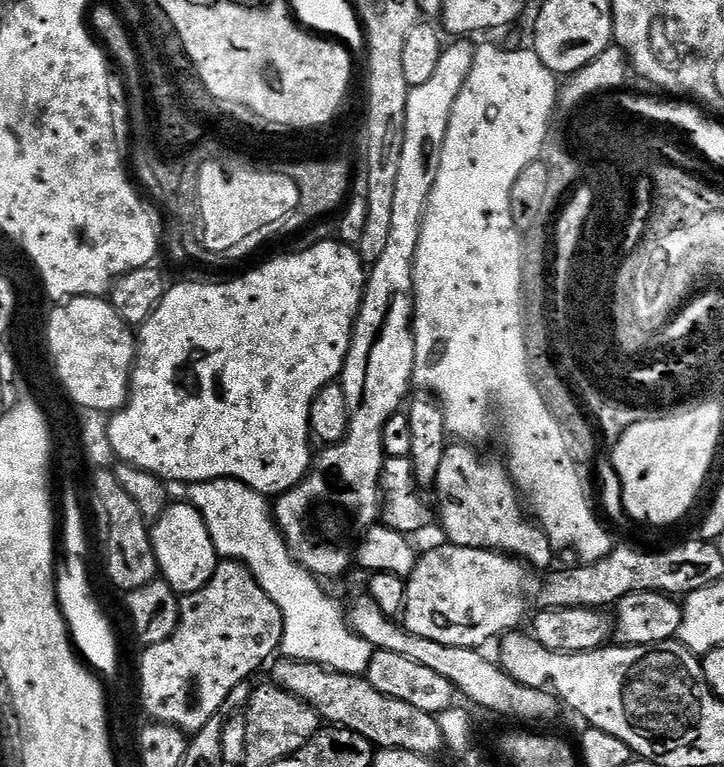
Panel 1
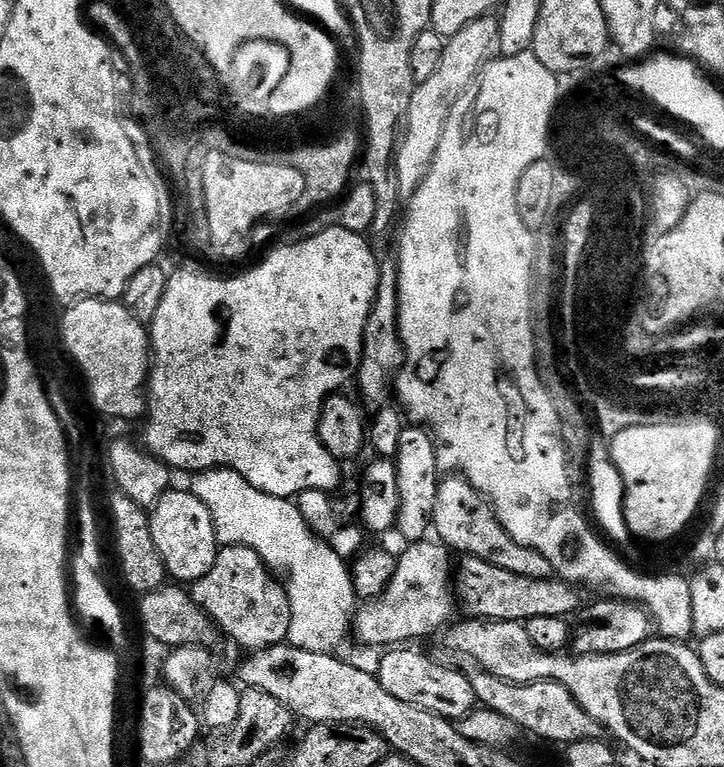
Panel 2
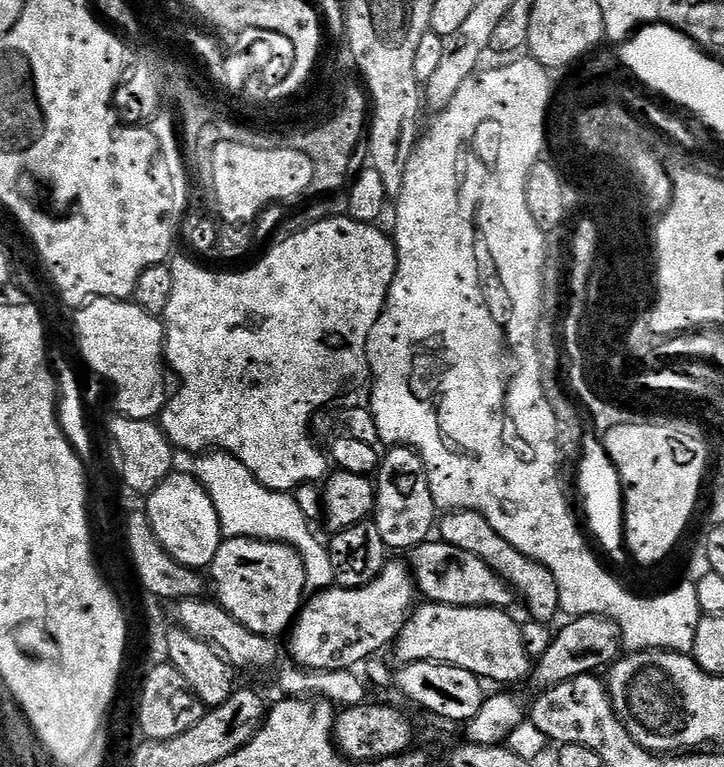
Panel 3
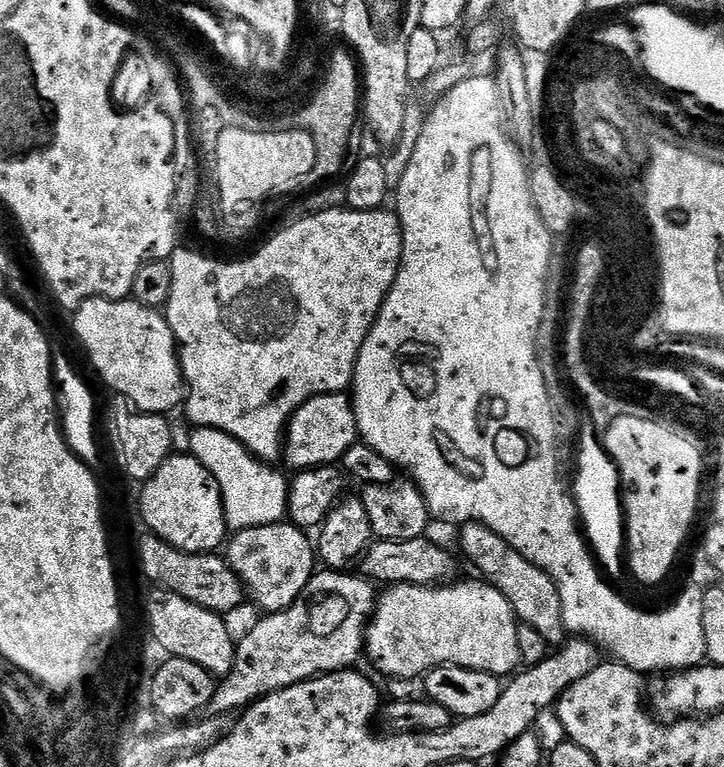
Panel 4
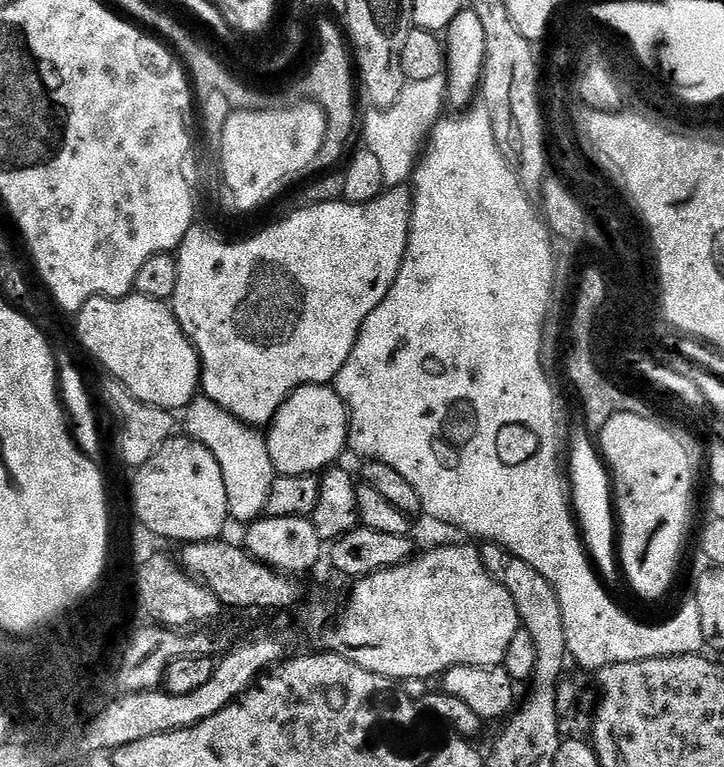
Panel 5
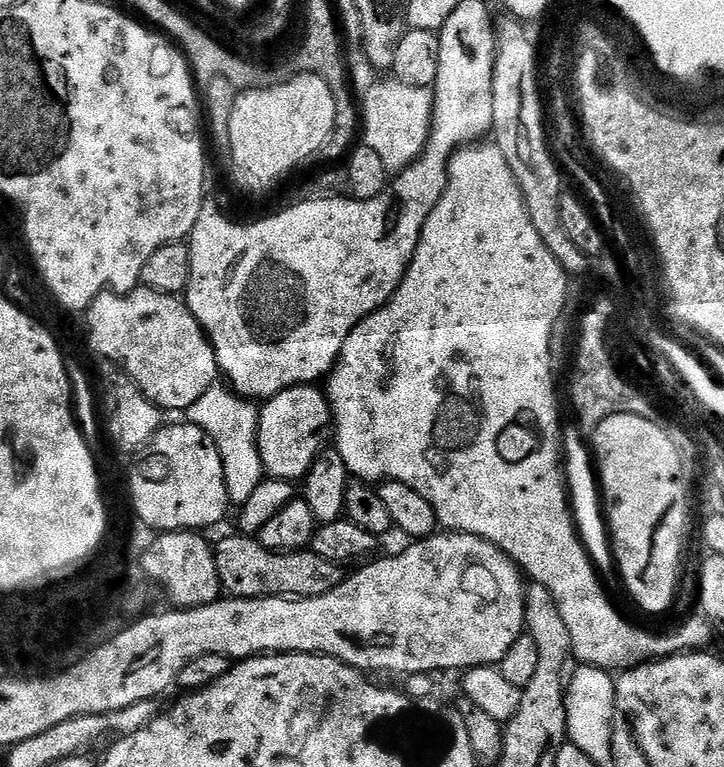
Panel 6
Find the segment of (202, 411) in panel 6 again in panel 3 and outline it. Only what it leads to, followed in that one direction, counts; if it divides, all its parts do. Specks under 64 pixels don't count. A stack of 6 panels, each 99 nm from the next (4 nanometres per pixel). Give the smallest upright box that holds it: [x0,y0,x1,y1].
[186,450,336,590]

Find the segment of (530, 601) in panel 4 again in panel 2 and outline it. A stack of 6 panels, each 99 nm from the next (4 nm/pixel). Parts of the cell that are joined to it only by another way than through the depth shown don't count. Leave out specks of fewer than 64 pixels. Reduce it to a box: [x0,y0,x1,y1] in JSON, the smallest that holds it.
[432,474,553,579]

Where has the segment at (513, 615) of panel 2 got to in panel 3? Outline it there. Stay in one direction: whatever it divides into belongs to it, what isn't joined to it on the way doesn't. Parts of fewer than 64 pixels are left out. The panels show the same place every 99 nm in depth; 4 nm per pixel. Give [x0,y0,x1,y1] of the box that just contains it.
[410,538,514,609]

